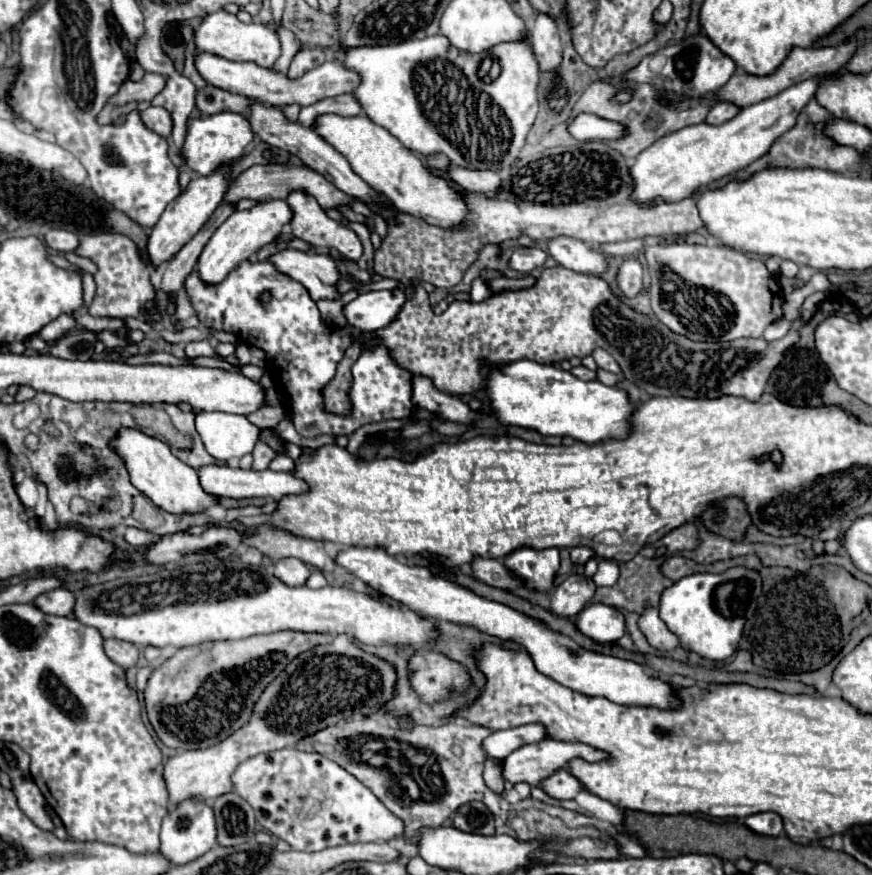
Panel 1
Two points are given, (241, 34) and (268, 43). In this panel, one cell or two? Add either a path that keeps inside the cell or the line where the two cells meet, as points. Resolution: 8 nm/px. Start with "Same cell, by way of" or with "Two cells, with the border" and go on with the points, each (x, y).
Same cell, by way of (255, 34)

